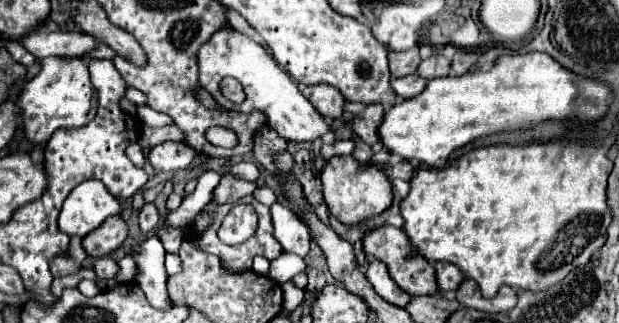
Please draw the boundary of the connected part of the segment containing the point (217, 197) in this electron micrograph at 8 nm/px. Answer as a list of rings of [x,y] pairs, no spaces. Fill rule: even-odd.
[[[224,174],[220,184],[212,192],[212,202],[218,206],[226,204],[226,202],[234,202],[234,200],[244,198],[246,194],[252,194],[254,188],[256,188],[254,182],[238,180],[238,178],[232,178],[230,174]]]

